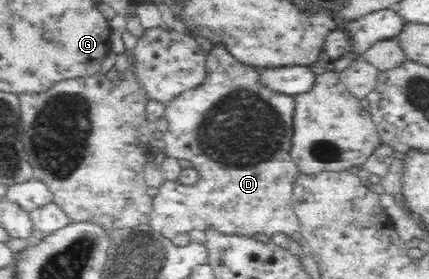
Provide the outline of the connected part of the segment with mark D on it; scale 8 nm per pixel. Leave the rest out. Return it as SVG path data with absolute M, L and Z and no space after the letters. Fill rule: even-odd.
M222 47L212 48L207 56L208 76L200 86L178 94L166 102L164 116L168 121L162 139L170 157L188 160L200 178L194 185L184 185L165 179L154 196L150 214L153 233L166 238L188 233L190 230L216 229L227 235L252 237L259 234L272 236L282 232L296 235L301 222L293 209L293 180L299 170L290 156L293 135L292 112L294 100L288 96L286 104L270 104L268 92L258 80L258 69L244 66Z

